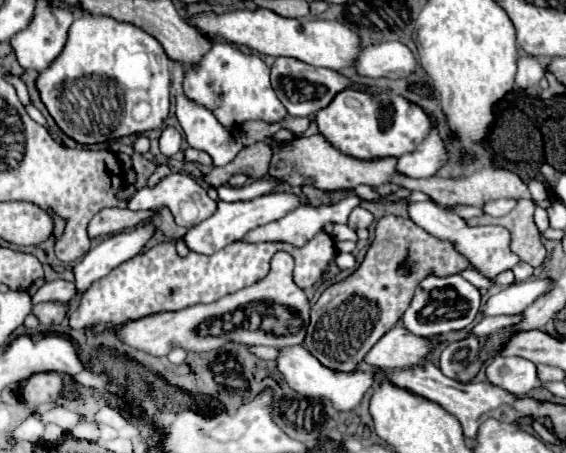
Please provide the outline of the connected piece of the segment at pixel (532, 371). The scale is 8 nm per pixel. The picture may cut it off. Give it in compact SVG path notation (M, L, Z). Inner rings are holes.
M520 356L494 358L490 366L486 366L486 378L494 386L500 386L516 396L540 386L540 380L536 378L536 366Z

